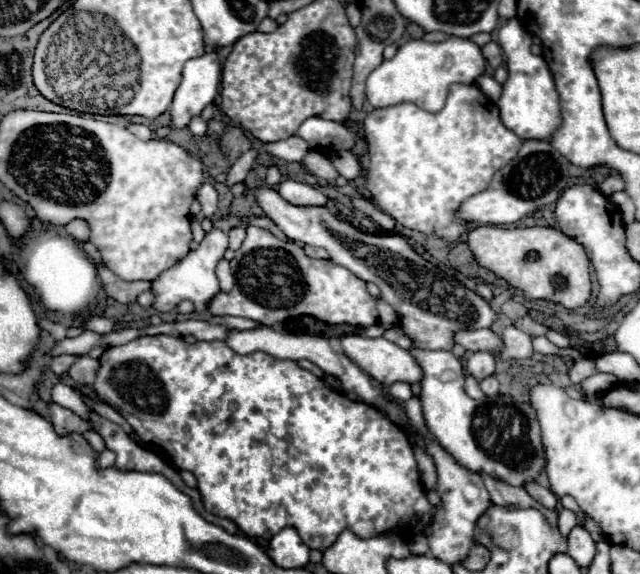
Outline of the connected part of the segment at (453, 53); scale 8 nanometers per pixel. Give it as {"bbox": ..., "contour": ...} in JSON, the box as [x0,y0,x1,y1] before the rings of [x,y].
{"bbox":[367,36,485,112],"contour":[[[451,36],[445,42],[433,44],[433,42],[425,42],[425,40],[409,40],[407,44],[403,44],[397,54],[391,60],[383,60],[381,66],[377,66],[369,78],[367,78],[367,100],[371,102],[373,108],[387,108],[387,106],[395,106],[401,102],[411,102],[417,104],[419,108],[427,110],[427,112],[439,112],[445,104],[445,96],[449,86],[461,82],[461,84],[473,84],[475,78],[479,74],[485,72],[485,58],[479,50],[477,44],[473,44],[471,40],[465,38],[455,38]]]}

